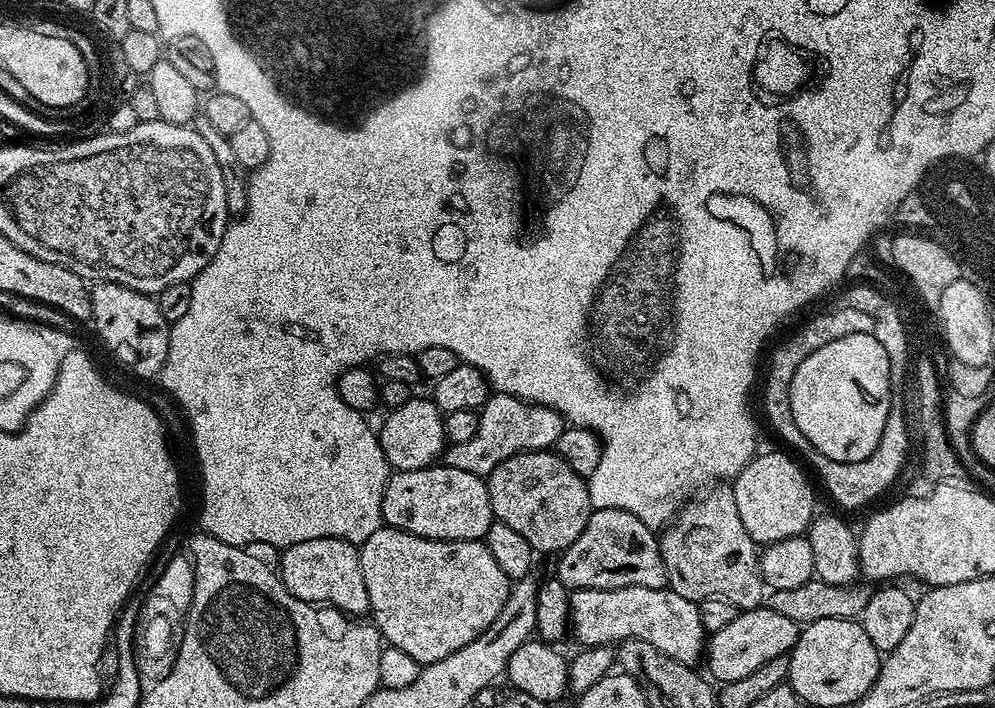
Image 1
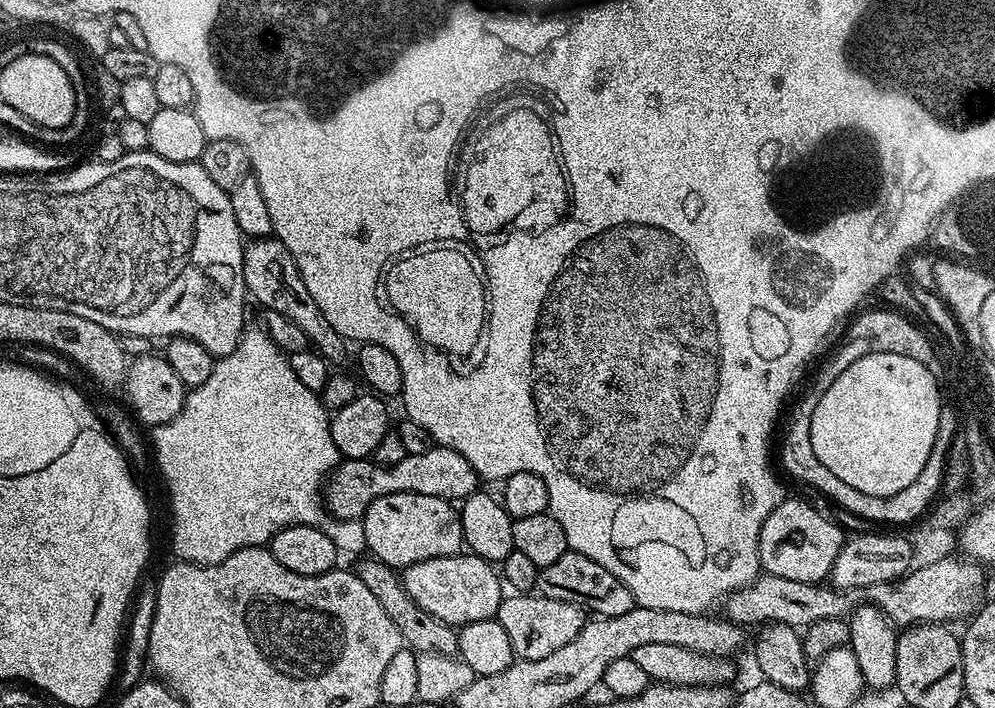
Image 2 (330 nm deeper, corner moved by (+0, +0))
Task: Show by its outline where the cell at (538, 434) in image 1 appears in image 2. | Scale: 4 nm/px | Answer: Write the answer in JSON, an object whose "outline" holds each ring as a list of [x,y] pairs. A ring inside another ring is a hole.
{"outline":[[[433,446],[426,454],[408,454],[395,466],[382,466],[375,460],[346,460],[328,473],[327,481],[322,489],[324,507],[338,520],[359,520],[366,514],[370,502],[374,498],[382,498],[386,494],[430,494],[434,498],[442,498],[453,502],[462,502],[471,492],[477,491],[478,477],[474,466],[458,454],[458,450],[450,450]]]}

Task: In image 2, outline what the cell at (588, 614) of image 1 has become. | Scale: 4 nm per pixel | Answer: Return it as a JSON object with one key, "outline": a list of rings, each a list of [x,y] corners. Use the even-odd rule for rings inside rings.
{"outline":[[[508,594],[503,597],[495,614],[495,620],[510,637],[512,655],[517,660],[546,658],[578,638],[578,630],[586,623],[585,609],[570,602],[558,602],[558,598],[546,598],[539,594]]]}

